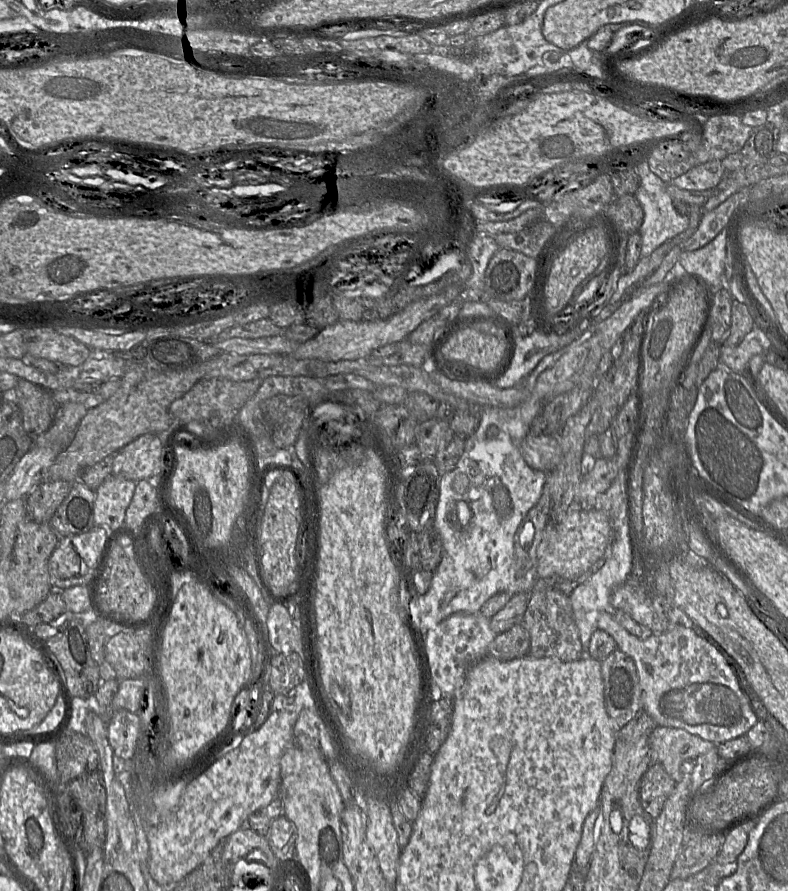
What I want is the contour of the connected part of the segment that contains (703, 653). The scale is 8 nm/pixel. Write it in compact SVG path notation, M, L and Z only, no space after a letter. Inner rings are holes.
M602 612L598 617L598 630L609 634L617 648L634 662L642 694L642 708L658 726L679 728L716 745L732 740L747 732L759 721L749 699L743 692L734 670L721 653L699 637L692 628L672 626L663 633L638 638L627 632L615 619L613 612Z

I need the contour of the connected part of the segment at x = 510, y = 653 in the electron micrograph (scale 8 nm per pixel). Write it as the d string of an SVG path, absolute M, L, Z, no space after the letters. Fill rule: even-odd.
M522 624L496 635L488 655L500 661L511 661L529 655L530 636Z

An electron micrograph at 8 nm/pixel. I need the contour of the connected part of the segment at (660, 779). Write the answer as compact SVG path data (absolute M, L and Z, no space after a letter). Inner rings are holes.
M654 761L643 775L639 796L643 809L656 819L671 793L676 782L658 761Z

